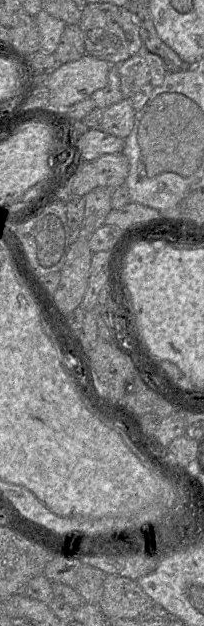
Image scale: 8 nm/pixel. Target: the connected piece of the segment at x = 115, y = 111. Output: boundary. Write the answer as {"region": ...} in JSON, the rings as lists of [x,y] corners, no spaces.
{"region":[[[124,98],[104,109],[99,126],[94,128],[100,128],[107,133],[125,139],[132,131],[134,116],[135,109],[131,104],[131,99]]]}

